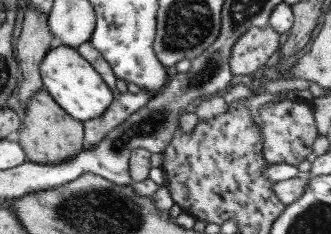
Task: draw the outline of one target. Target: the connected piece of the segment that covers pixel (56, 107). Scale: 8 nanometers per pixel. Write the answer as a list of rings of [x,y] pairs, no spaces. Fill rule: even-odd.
[[[45,89],[37,91],[27,103],[23,120],[23,131],[19,144],[26,154],[27,161],[41,165],[59,165],[83,151],[84,122],[73,119]]]

